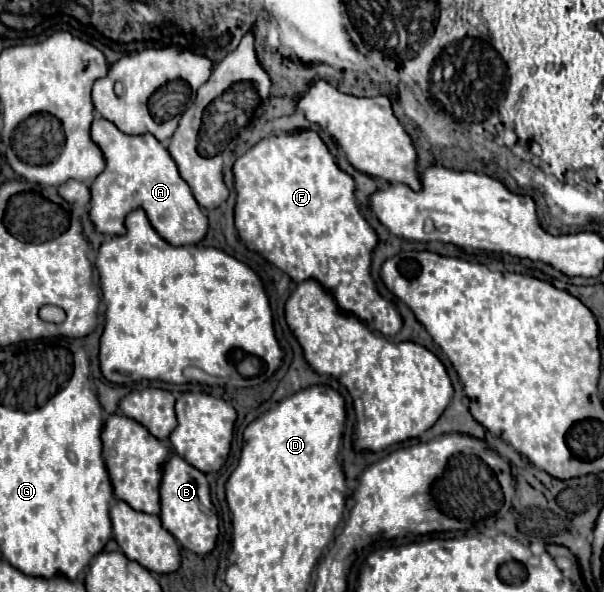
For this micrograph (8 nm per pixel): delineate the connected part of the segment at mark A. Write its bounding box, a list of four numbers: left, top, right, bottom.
[89,118,207,246]

